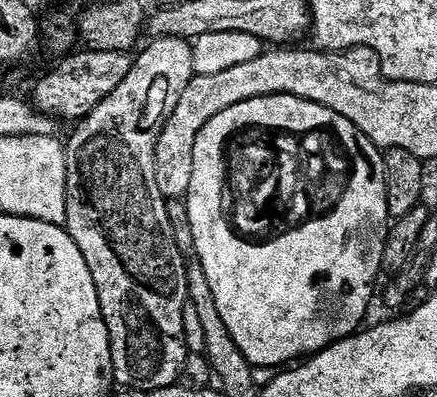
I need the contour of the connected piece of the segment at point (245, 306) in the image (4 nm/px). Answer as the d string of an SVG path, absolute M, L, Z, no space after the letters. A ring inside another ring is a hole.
M264 96L251 98L247 102L239 102L239 106L231 106L231 110L223 110L224 116L277 116L277 128L317 128L317 124L333 124L337 132L341 132L341 140L349 144L349 152L353 152L353 180L306 180L303 175L297 180L274 180L251 182L251 186L261 186L261 192L277 192L277 198L265 198L265 204L257 212L241 212L241 216L213 216L213 218L191 218L191 234L193 235L193 252L203 266L203 274L207 274L207 282L211 282L211 291L215 293L215 306L219 306L219 315L223 318L227 330L231 330L231 338L235 338L235 346L243 350L250 364L258 368L276 368L292 365L302 358L308 358L330 348L341 340L354 335L366 323L365 315L369 312L369 303L373 300L373 287L377 284L377 275L382 275L383 250L389 237L391 217L387 210L387 186L385 185L385 158L382 149L367 138L347 118L335 114L335 110L327 110L327 106L319 106L315 102L307 102L298 96Z

